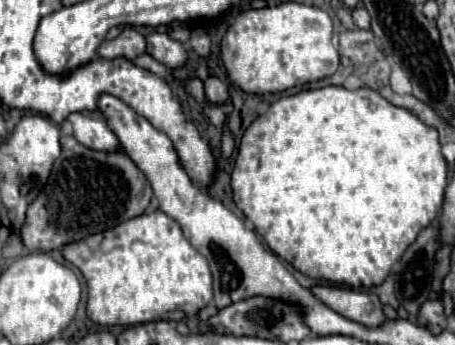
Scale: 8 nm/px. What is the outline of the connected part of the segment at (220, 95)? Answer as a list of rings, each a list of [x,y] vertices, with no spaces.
[[[218,77],[206,79],[204,85],[206,85],[206,97],[208,97],[210,103],[220,105],[220,103],[224,103],[224,101],[228,99],[228,87],[226,87],[226,83],[222,83]]]

